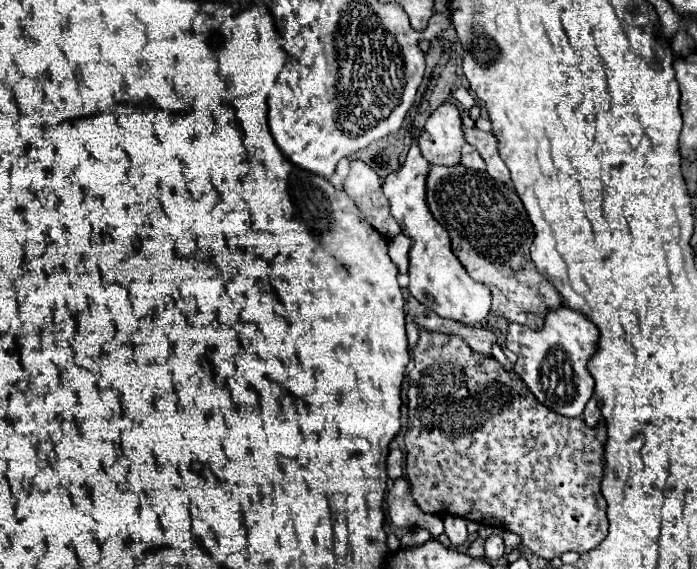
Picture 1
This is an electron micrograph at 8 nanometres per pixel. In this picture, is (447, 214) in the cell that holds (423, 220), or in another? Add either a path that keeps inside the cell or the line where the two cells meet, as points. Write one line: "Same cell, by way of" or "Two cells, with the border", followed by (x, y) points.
Two cells, with the border (431, 165), (426, 180), (426, 202), (432, 216), (448, 232), (452, 252), (460, 261), (460, 264), (464, 266)

